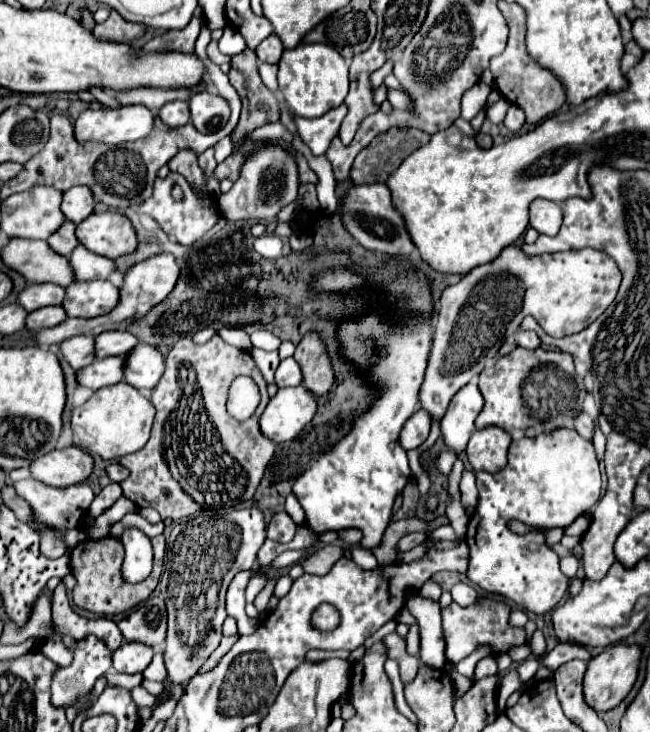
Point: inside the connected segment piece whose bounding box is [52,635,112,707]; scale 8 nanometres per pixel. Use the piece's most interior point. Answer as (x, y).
(92, 658)

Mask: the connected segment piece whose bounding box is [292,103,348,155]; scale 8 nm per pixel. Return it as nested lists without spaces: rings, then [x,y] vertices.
[[[342,103],[340,107],[330,109],[328,113],[324,113],[322,117],[316,117],[316,119],[302,119],[296,115],[292,119],[296,123],[300,139],[312,149],[314,155],[322,155],[328,149],[332,137],[338,135],[340,123],[346,117],[346,113],[348,113],[348,107]]]

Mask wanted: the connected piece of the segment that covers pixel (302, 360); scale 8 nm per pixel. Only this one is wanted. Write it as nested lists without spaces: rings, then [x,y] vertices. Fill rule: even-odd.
[[[310,331],[300,339],[294,351],[294,359],[302,367],[302,383],[318,397],[322,393],[328,393],[328,389],[334,383],[334,369],[326,345],[316,331]]]

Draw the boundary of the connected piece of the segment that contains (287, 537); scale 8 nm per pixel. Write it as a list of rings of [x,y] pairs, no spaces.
[[[278,511],[268,523],[268,537],[280,543],[290,543],[296,535],[296,529],[298,525],[292,521],[292,517],[286,511]]]

